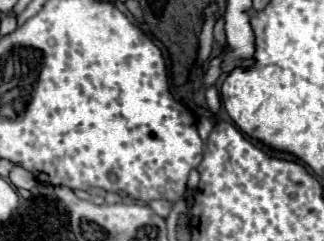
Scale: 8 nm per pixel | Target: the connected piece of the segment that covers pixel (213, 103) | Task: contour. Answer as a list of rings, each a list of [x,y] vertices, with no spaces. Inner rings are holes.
[[[215,86],[209,87],[205,91],[206,106],[213,113],[217,114],[221,107],[220,93]]]

